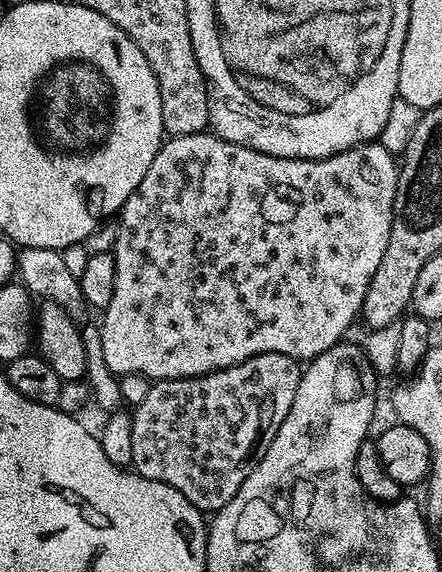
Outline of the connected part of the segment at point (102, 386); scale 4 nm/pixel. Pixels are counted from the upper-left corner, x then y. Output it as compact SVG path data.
M21 248L17 250L17 272L16 277L20 285L24 286L34 299L45 302L55 302L67 312L73 322L80 324L81 339L85 352L85 373L91 387L91 398L106 415L115 414L122 409L121 384L118 375L111 372L109 359L103 352L103 340L100 329L89 322L85 322L91 315L91 307L85 302L81 291L81 279L78 275L72 274L67 268L67 260L60 250L51 248Z

